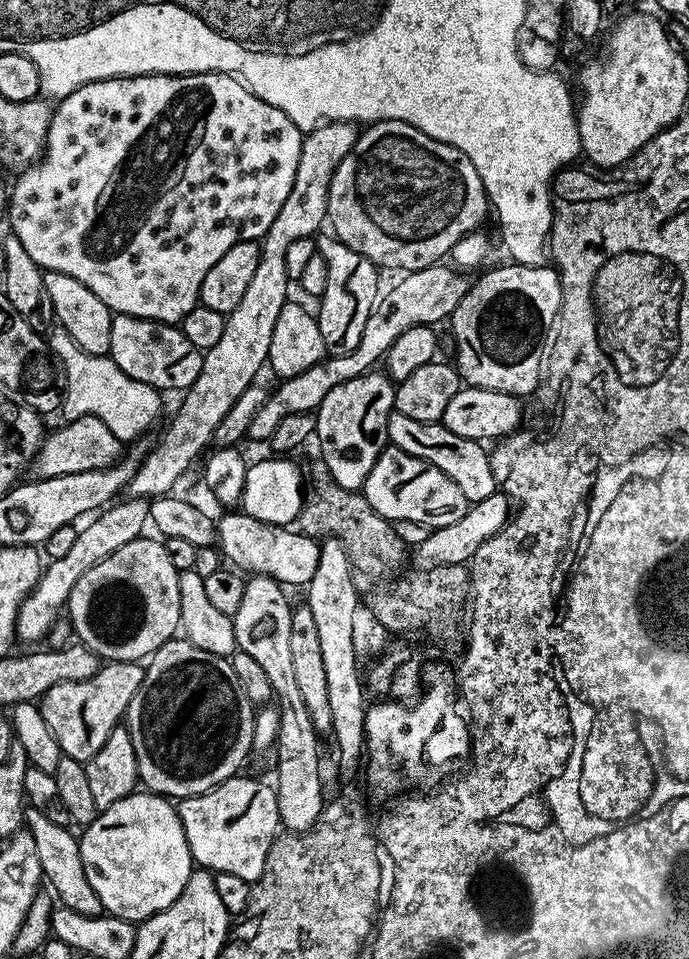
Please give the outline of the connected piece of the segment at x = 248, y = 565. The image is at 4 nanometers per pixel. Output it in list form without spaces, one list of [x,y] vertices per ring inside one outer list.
[[[232,510],[216,520],[216,544],[221,557],[241,573],[271,576],[284,586],[306,586],[314,578],[314,570],[318,570],[320,544],[300,530],[292,530],[288,526],[267,524],[258,518],[250,518],[243,511]]]

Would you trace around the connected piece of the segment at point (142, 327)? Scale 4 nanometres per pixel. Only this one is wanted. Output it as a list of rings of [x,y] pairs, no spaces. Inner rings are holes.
[[[120,313],[112,318],[108,356],[124,374],[159,392],[187,391],[200,375],[204,361],[203,351],[196,348],[177,325]]]

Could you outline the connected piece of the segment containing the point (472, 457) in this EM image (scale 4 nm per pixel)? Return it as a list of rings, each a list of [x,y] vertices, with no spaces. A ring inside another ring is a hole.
[[[393,411],[392,417],[388,419],[388,438],[391,447],[402,450],[414,458],[422,458],[422,462],[430,462],[430,466],[438,466],[438,470],[442,470],[442,474],[446,474],[446,478],[450,478],[450,482],[455,482],[458,490],[466,494],[469,505],[482,502],[482,498],[490,498],[490,494],[498,490],[489,449],[479,440],[462,438],[454,434],[442,422],[414,422],[406,418],[406,414]]]

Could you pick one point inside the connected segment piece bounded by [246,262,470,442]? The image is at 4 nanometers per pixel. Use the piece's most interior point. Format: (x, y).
(428, 296)

